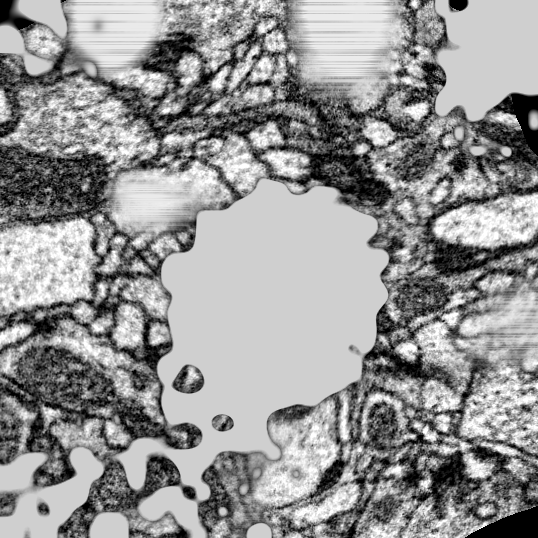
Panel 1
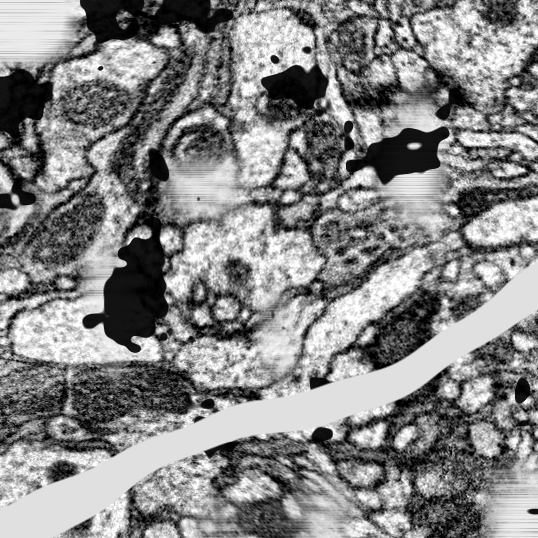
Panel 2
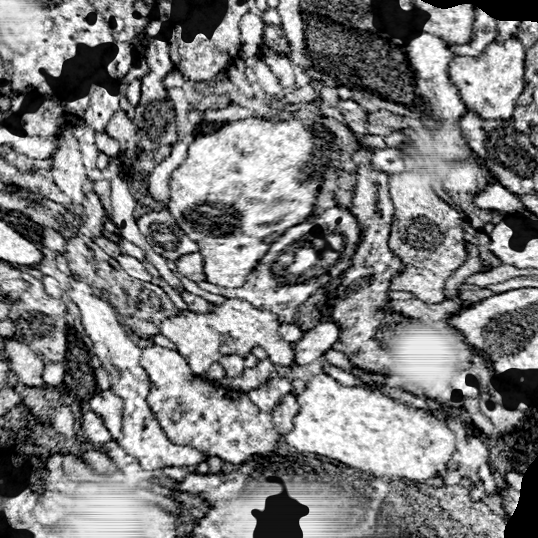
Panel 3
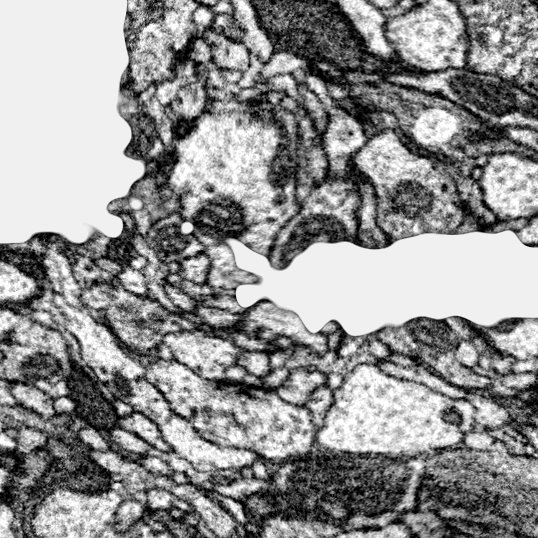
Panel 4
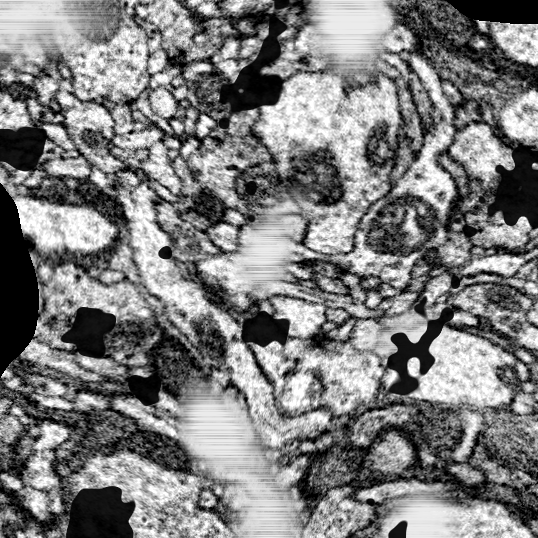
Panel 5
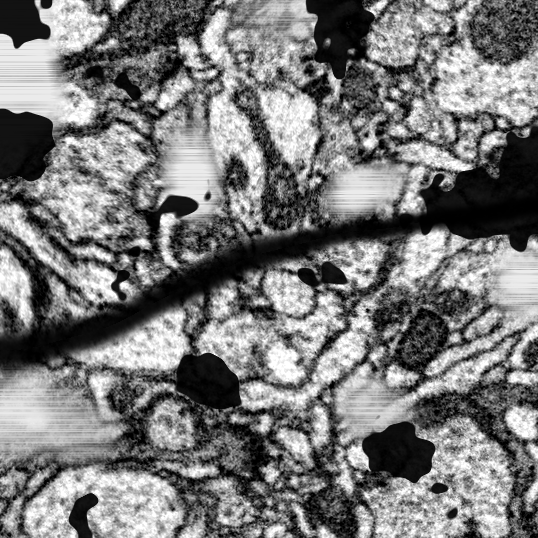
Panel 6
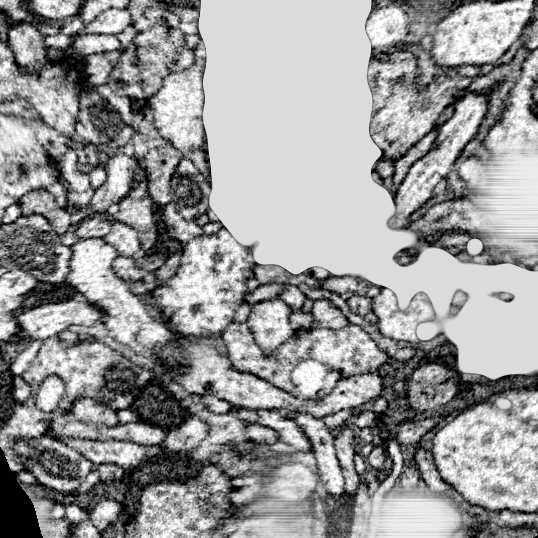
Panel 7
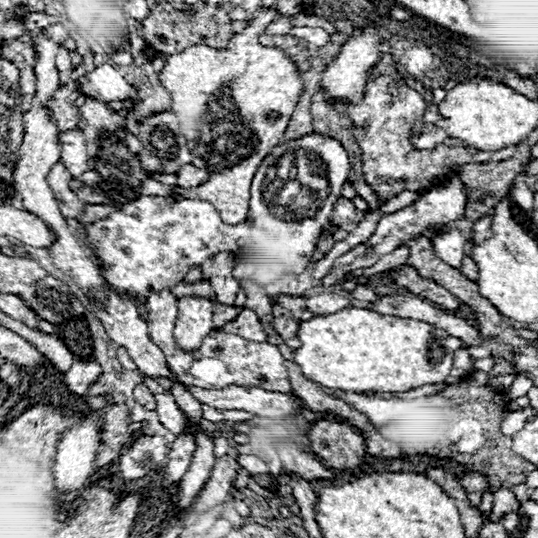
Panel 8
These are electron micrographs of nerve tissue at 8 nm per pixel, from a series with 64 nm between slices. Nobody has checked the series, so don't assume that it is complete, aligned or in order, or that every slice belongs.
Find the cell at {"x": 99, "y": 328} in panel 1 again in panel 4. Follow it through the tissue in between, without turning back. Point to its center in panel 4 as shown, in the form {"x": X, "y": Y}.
{"x": 378, "y": 350}

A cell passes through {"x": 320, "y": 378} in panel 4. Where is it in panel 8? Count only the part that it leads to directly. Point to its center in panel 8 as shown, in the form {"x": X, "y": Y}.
{"x": 247, "y": 325}

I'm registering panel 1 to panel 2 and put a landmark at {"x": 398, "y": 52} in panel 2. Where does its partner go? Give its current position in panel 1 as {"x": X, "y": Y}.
{"x": 432, "y": 410}

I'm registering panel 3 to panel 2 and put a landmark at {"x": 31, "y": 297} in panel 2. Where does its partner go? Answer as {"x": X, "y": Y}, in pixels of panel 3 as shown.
{"x": 439, "y": 401}

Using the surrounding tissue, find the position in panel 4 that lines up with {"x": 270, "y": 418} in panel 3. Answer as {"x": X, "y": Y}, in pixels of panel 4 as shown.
{"x": 304, "y": 415}

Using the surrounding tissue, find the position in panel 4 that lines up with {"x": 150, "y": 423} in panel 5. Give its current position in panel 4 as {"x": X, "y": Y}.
{"x": 72, "y": 450}

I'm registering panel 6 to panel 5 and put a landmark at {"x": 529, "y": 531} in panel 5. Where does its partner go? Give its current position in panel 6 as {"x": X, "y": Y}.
{"x": 33, "y": 497}

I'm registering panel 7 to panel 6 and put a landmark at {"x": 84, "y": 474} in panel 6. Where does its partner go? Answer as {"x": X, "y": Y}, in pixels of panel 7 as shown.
{"x": 518, "y": 404}

